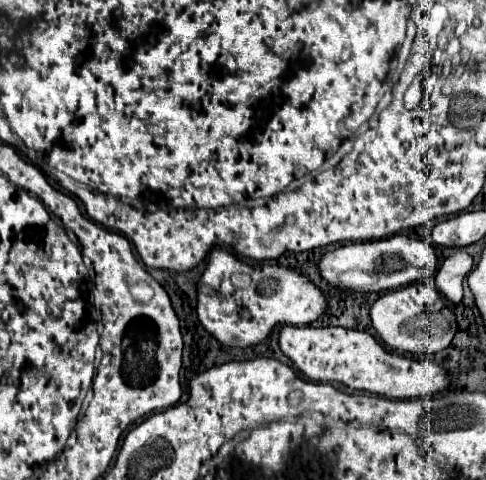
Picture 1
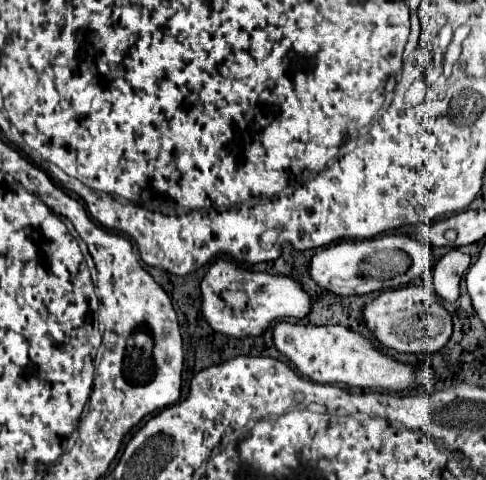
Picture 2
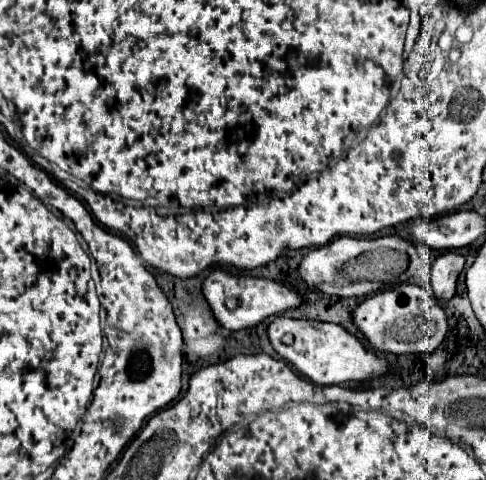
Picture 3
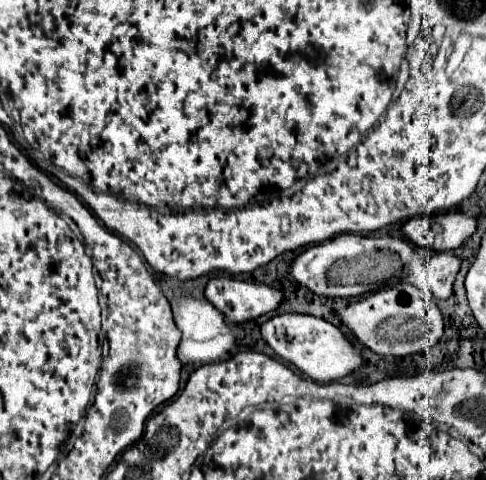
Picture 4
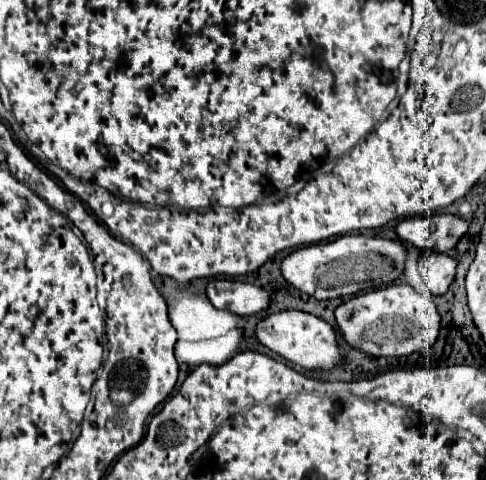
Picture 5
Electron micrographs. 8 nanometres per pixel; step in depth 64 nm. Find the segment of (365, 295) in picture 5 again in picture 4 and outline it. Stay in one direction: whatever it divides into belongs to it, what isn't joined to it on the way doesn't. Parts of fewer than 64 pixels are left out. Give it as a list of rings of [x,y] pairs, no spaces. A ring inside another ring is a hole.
[[[406,282],[396,284],[394,288],[382,288],[378,292],[372,292],[360,298],[360,302],[350,302],[340,312],[340,320],[360,344],[380,356],[408,356],[428,350],[440,340],[444,332],[442,314],[432,300],[432,294],[422,292]]]

